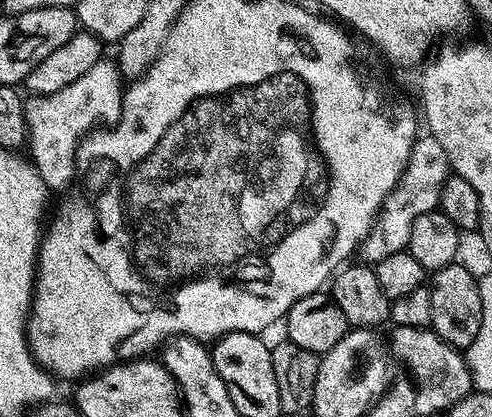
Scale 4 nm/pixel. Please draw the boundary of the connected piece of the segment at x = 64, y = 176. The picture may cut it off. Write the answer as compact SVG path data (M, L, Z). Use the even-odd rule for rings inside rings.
M102 60L90 68L90 72L78 76L74 84L62 88L62 92L54 92L43 96L36 96L27 103L26 117L28 119L28 146L32 148L31 165L42 176L42 180L48 185L49 191L64 190L72 182L72 177L77 177L78 161L77 154L80 151L81 143L97 128L105 124L115 124L120 120L120 107L124 104L122 93L122 79L120 68L115 61Z

